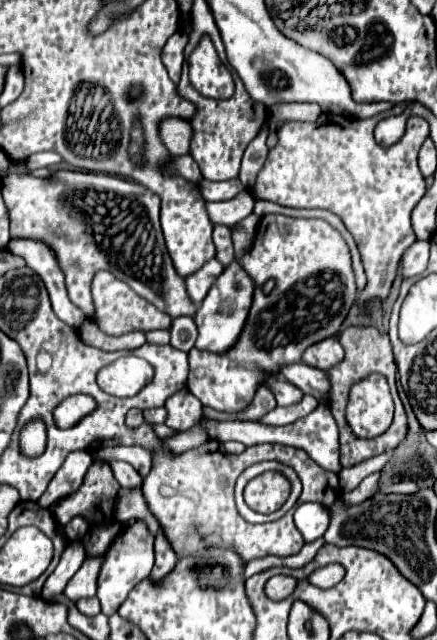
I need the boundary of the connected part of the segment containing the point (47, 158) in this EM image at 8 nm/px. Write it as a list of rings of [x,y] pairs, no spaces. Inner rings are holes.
[[[55,152],[35,153],[25,160],[25,164],[30,170],[51,166],[51,164],[57,164],[57,162],[61,162],[61,156],[55,154]]]

